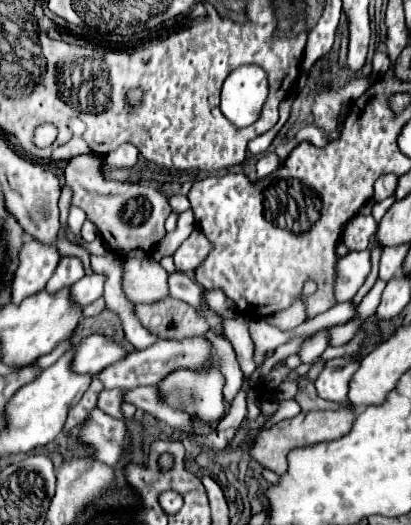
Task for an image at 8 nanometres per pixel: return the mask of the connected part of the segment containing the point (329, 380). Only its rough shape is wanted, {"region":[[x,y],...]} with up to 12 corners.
{"region":[[359,362],[323,370],[315,380],[319,396],[345,402],[349,378]]}

